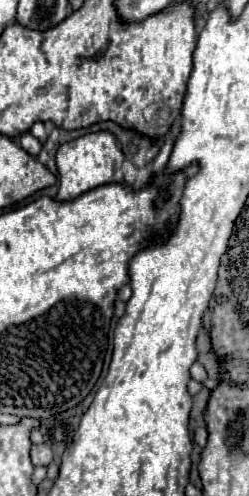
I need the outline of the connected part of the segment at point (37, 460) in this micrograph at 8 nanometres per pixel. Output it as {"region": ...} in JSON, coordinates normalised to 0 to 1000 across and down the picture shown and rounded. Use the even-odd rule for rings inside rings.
{"region":[[[133,895],[124,899],[124,931],[141,940],[157,940],[157,935],[197,940],[205,927],[213,927],[213,911],[205,911],[205,903],[189,895]]]}

